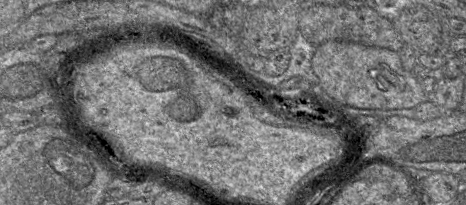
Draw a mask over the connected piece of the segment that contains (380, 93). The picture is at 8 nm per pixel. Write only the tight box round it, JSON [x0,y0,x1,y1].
[312,40,429,109]

